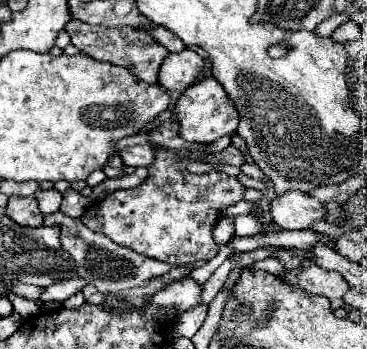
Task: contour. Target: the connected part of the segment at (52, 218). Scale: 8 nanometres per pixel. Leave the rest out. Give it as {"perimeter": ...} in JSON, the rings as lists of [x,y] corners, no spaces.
{"perimeter":[[[54,212],[50,216],[44,216],[44,226],[58,226],[62,230],[62,248],[74,258],[76,268],[78,268],[78,276],[84,278],[88,284],[96,286],[102,294],[116,294],[128,288],[136,288],[136,286],[144,286],[150,278],[162,276],[166,272],[170,272],[170,264],[152,260],[144,254],[138,254],[134,250],[122,248],[116,242],[112,242],[110,238],[106,238],[104,234],[96,234],[92,230],[88,230],[80,218],[70,218],[64,212]]]}

